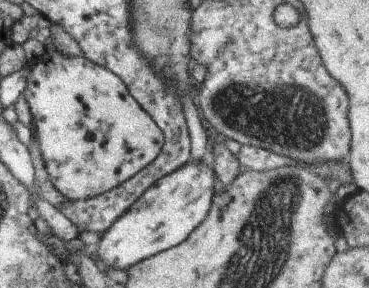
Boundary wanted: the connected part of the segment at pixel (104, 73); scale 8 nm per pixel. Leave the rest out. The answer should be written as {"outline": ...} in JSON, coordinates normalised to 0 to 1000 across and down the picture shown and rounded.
{"outline":[[[138,149],[125,153],[117,194],[76,208],[68,233],[76,222],[87,236],[60,323],[87,392],[87,444],[141,642],[190,698],[244,691],[328,646],[439,524],[444,472],[434,444],[350,326],[341,292],[298,243],[222,191],[173,191]]]}

